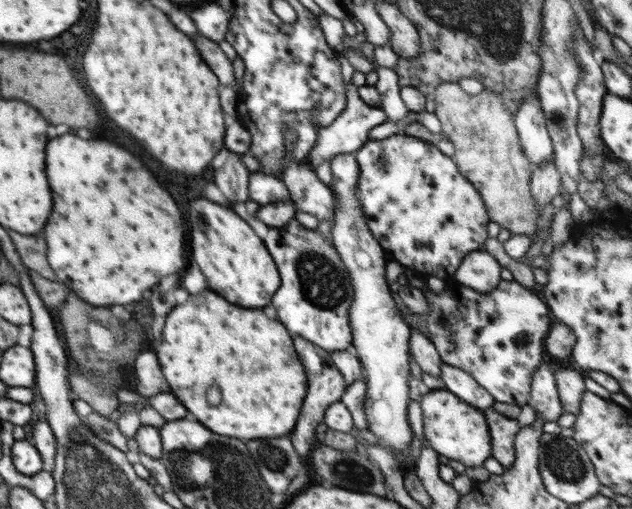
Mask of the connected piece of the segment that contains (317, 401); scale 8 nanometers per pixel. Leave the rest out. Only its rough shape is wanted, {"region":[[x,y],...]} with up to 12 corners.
{"region":[[294,337],[308,395],[290,439],[300,459],[318,443],[324,411],[347,386],[330,352]]}

